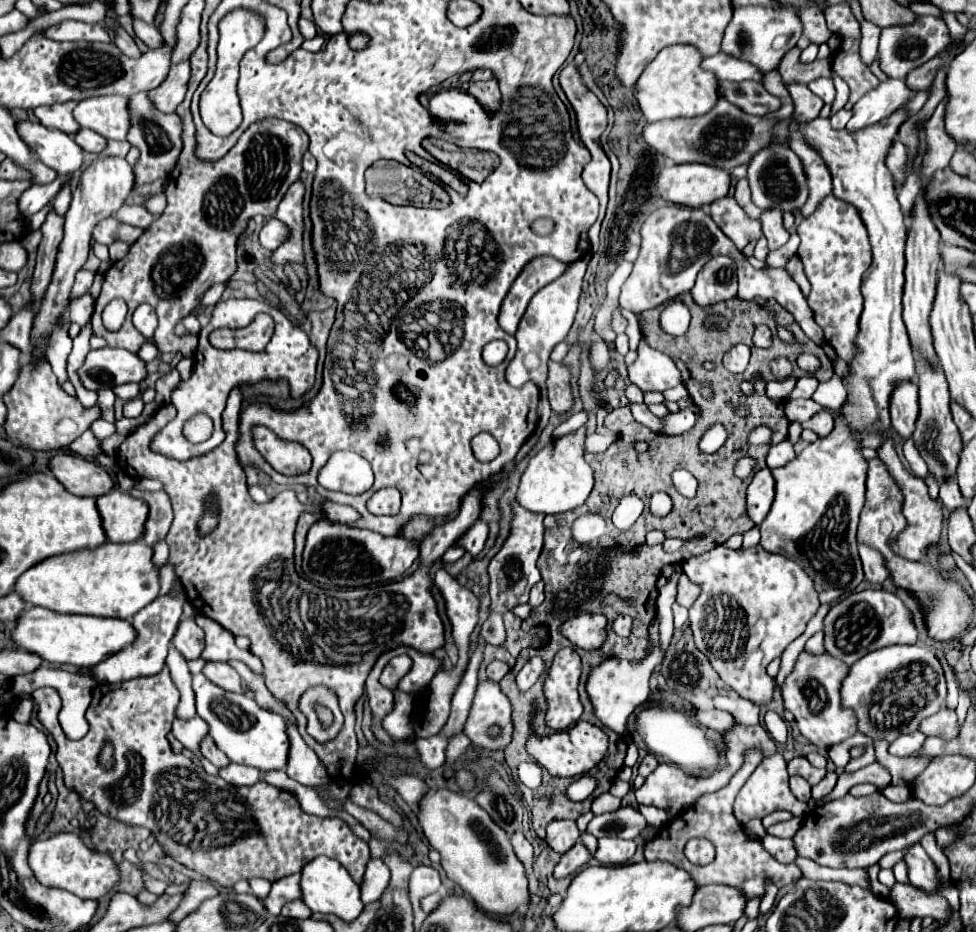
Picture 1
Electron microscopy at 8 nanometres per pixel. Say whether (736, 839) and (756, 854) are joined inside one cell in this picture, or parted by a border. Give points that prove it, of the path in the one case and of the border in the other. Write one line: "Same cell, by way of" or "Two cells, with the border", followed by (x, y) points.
Same cell, by way of (744, 846), (756, 853)

